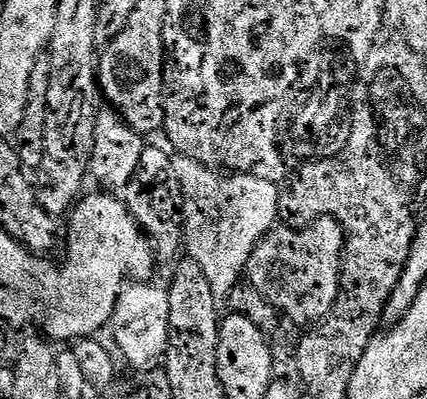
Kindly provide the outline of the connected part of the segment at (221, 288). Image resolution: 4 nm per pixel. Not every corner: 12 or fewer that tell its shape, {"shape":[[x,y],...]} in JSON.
{"shape":[[176,158],[184,248],[228,302],[278,224],[278,182]]}

